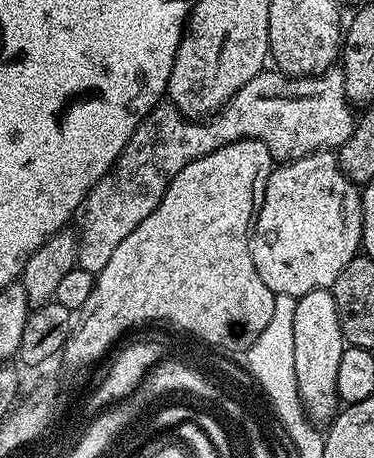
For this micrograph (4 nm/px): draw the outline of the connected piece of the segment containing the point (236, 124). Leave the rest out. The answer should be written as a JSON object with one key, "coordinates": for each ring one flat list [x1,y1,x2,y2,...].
{"coordinates":[[266,68,247,80,247,84,235,92,232,100,208,120,186,118,172,102,158,102,157,107,137,125,113,167,94,184,93,191,85,199,85,223,79,229,77,239,77,266,97,275,107,265,107,260,111,260,111,252,119,248,121,241,131,236,131,232,135,232,135,228,139,228,139,224,143,224,143,220,147,220,147,216,159,208,159,200,163,200,163,192,167,192,171,180,175,180,175,176,179,176,187,164,215,152,215,148,223,148,235,140,254,138,267,144,271,156,278,163,293,162,317,150,342,146,351,136,355,125,352,109,354,107,345,94,345,71,340,68,330,68,324,74,314,74,312,78,295,78,276,69]]}

